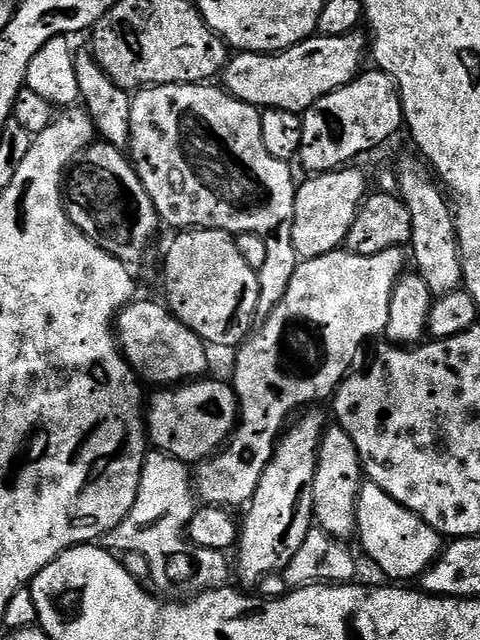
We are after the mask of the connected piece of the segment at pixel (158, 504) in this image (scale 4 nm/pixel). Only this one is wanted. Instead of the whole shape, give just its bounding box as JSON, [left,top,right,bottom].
[101,449,233,600]

